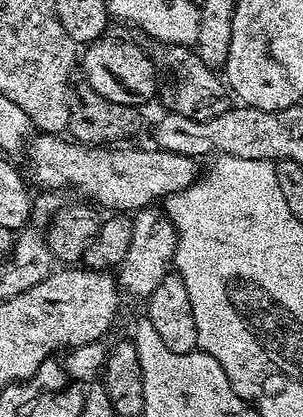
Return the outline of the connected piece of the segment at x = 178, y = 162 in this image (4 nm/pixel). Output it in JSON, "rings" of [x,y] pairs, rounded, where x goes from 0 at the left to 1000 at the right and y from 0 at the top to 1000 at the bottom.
{"rings":[[[155,324],[129,333],[142,338],[99,341],[99,432],[116,432],[132,456],[234,458],[248,451],[290,472],[277,472],[290,484],[317,494],[343,492],[353,501],[455,506],[508,494],[574,463],[620,453],[663,415],[663,405],[644,398],[653,396],[647,379],[515,353],[290,353],[234,333],[208,333],[195,324]]]}

